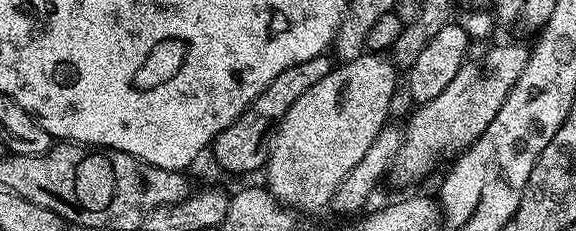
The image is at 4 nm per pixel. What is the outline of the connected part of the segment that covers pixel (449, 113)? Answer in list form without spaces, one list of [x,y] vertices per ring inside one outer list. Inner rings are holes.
[[[501,43],[490,49],[481,71],[473,72],[469,65],[462,67],[455,81],[451,81],[451,85],[447,85],[435,101],[420,104],[417,112],[410,117],[409,124],[404,124],[405,142],[392,165],[392,177],[401,183],[421,179],[436,165],[437,158],[444,151],[457,146],[460,148],[478,139],[483,129],[495,121],[495,113],[499,113],[503,101],[507,101],[507,93],[515,89],[515,81],[519,81],[523,69],[527,69],[529,53],[530,48],[521,43]]]

